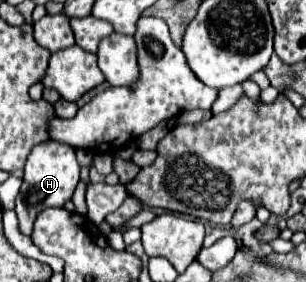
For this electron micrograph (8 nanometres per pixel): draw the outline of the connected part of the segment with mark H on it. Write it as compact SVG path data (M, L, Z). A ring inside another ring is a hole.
M45 140L37 146L33 146L27 164L25 164L25 176L23 184L17 196L17 220L19 220L19 232L29 236L33 230L35 216L43 208L53 208L53 206L63 206L67 200L71 200L71 194L79 182L79 164L75 158L75 148L57 140Z

